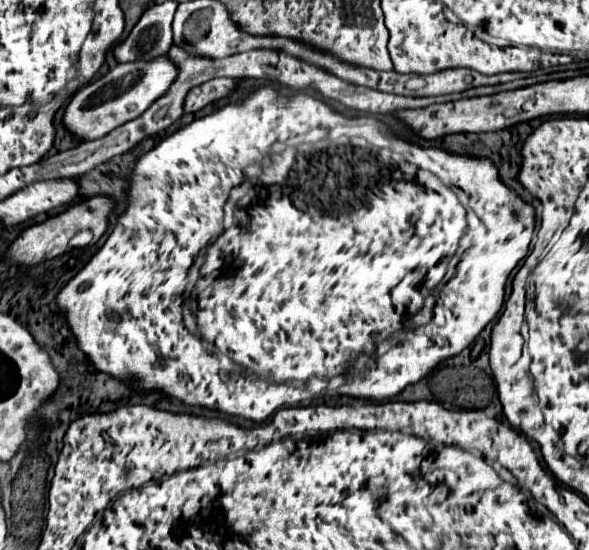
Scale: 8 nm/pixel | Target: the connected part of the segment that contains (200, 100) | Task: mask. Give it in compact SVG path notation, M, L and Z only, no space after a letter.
M215 78L207 84L201 84L193 88L185 98L185 110L201 110L211 102L217 102L221 98L227 98L235 88L239 80L233 78Z

